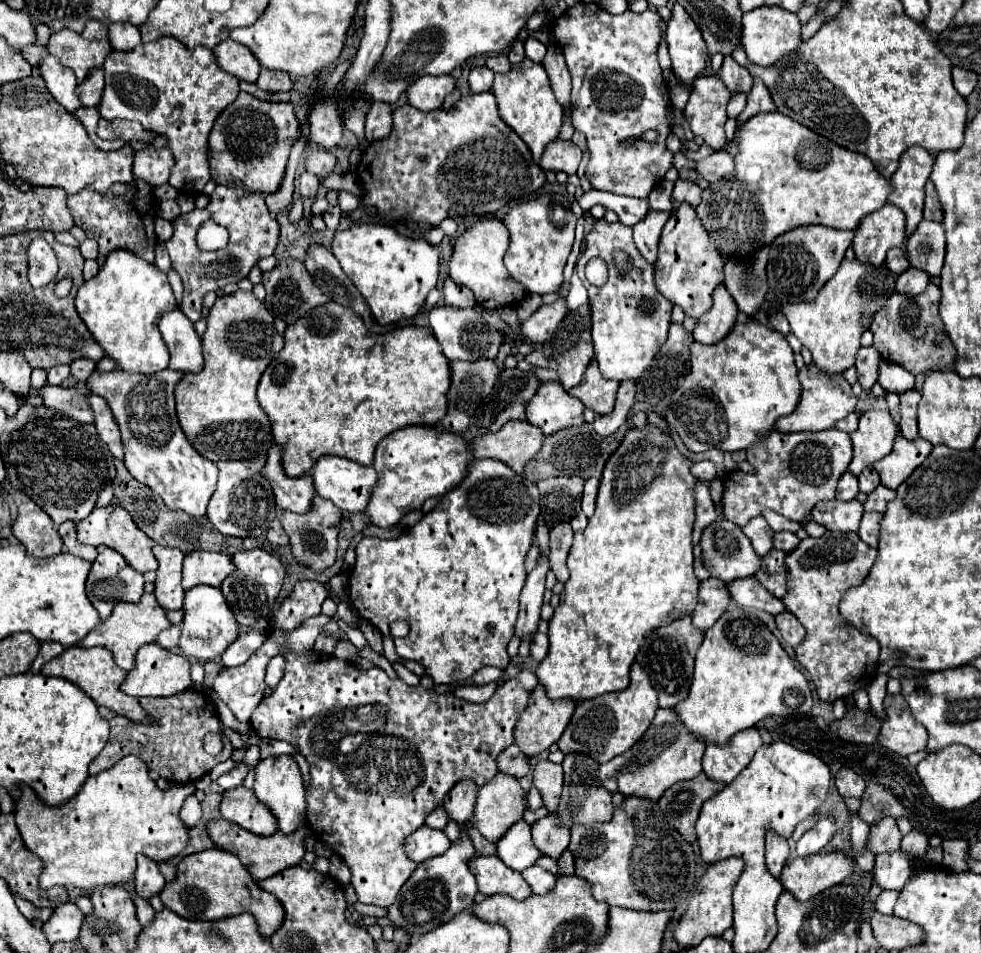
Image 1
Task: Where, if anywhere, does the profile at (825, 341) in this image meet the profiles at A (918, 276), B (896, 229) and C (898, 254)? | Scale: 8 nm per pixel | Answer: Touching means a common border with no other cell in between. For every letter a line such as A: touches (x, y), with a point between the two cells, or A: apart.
A: touches (895, 284)
B: touches (869, 262)
C: touches (890, 269)

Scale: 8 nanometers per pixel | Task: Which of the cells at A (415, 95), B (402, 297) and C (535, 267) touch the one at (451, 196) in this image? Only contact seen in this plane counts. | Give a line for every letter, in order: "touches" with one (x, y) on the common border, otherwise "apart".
A: touches (423, 111)
B: touches (385, 222)
C: touches (524, 199)

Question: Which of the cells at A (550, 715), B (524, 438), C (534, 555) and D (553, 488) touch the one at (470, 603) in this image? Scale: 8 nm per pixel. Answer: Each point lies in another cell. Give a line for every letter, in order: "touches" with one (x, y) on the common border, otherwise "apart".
A: apart
B: touches (499, 461)
C: touches (525, 557)
D: touches (539, 502)

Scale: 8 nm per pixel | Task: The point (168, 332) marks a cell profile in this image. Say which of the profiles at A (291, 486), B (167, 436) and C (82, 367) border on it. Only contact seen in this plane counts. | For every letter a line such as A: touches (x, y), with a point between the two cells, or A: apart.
A: apart
B: touches (176, 369)
C: apart

